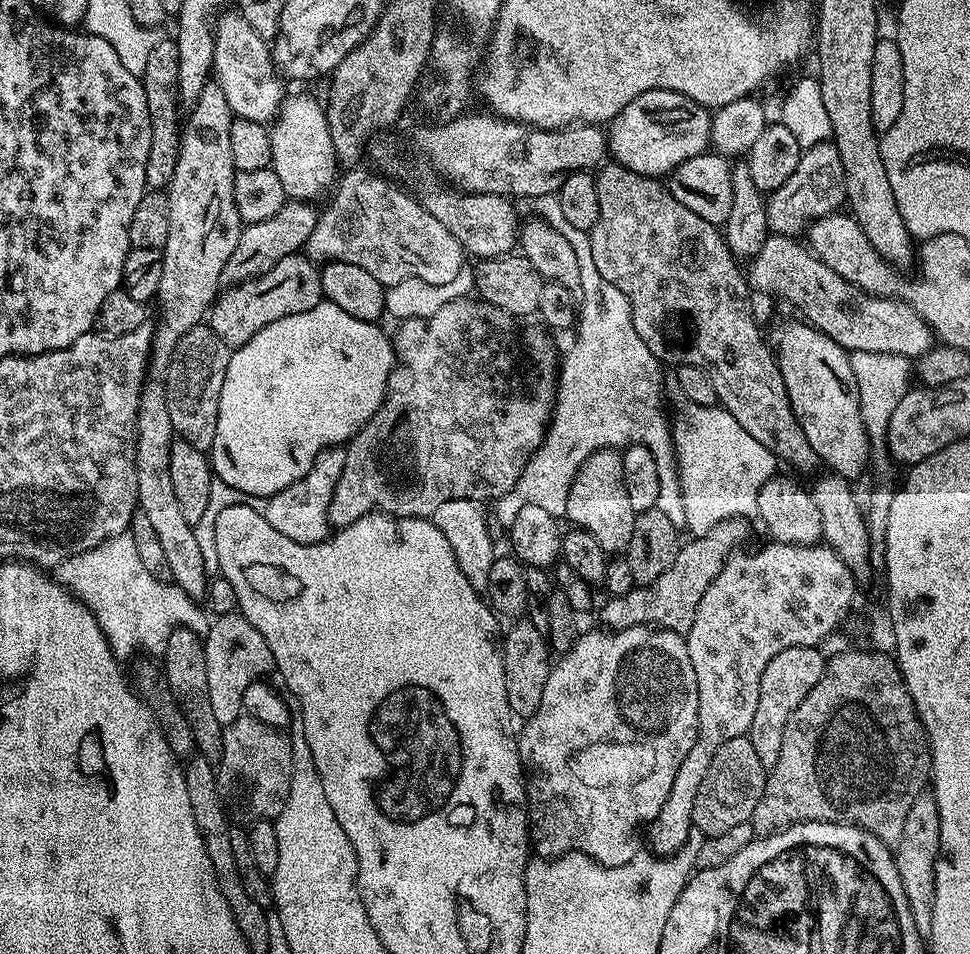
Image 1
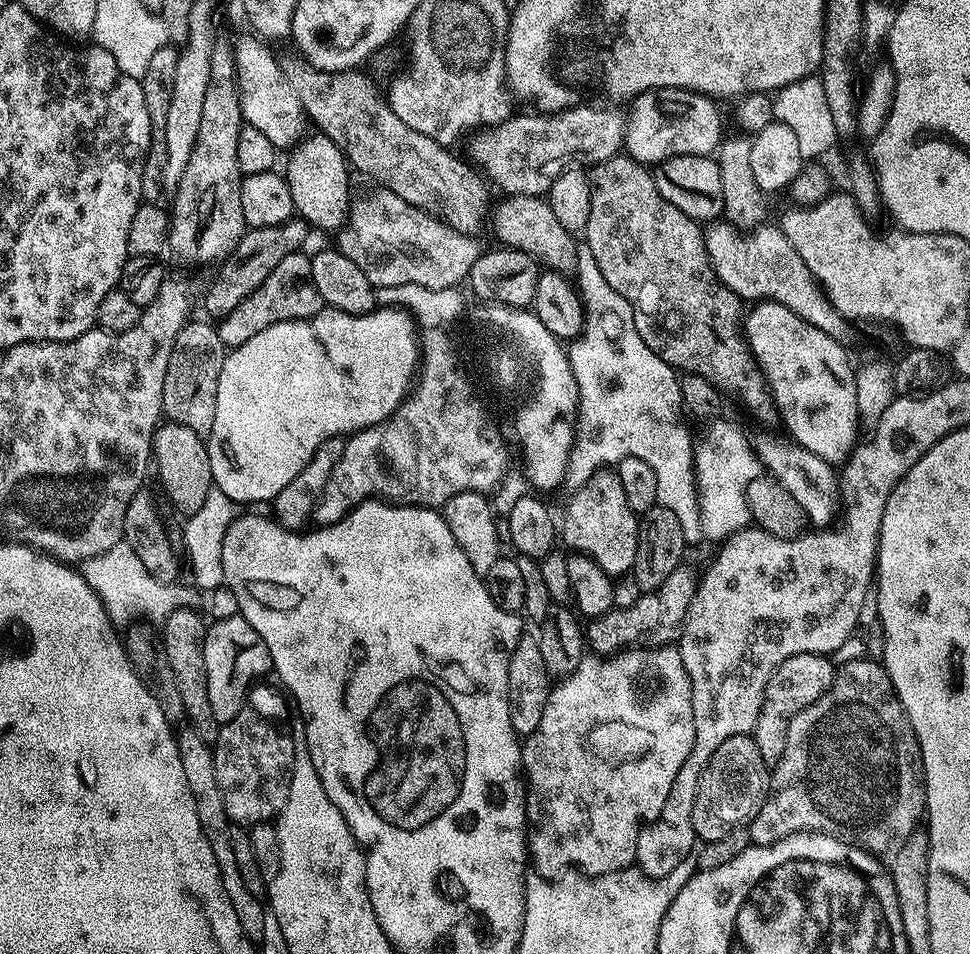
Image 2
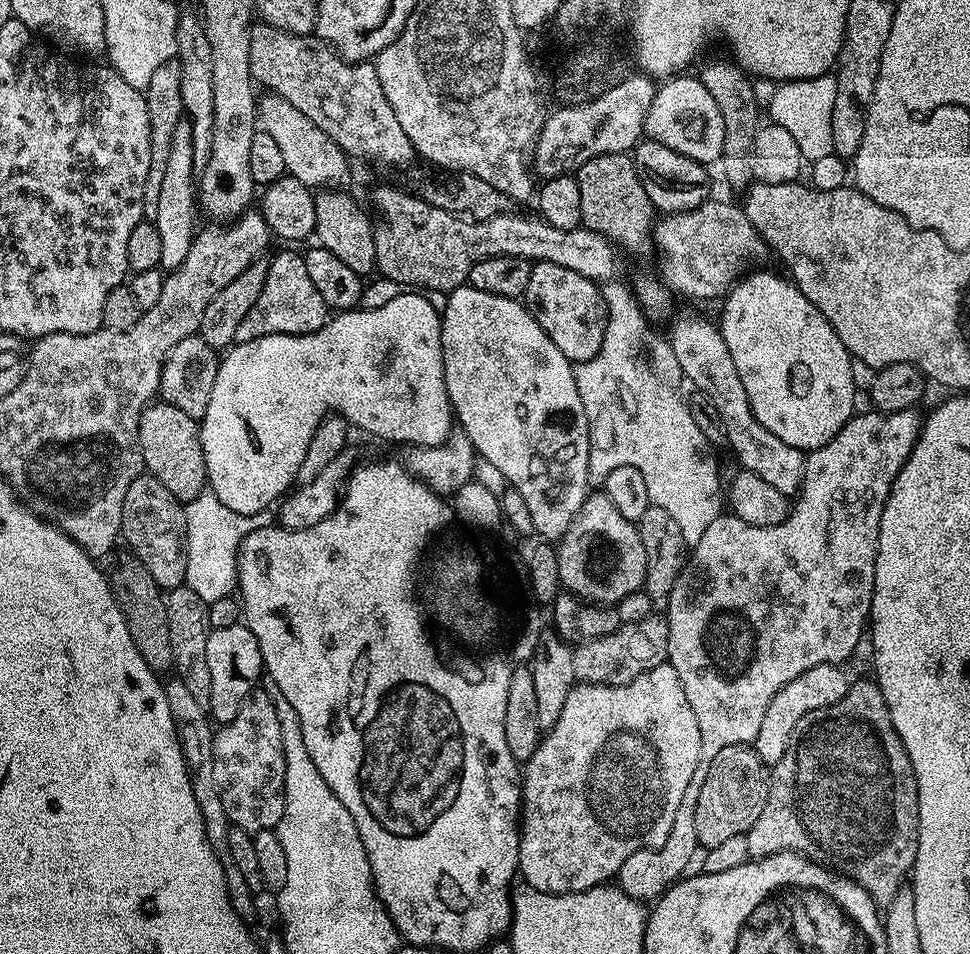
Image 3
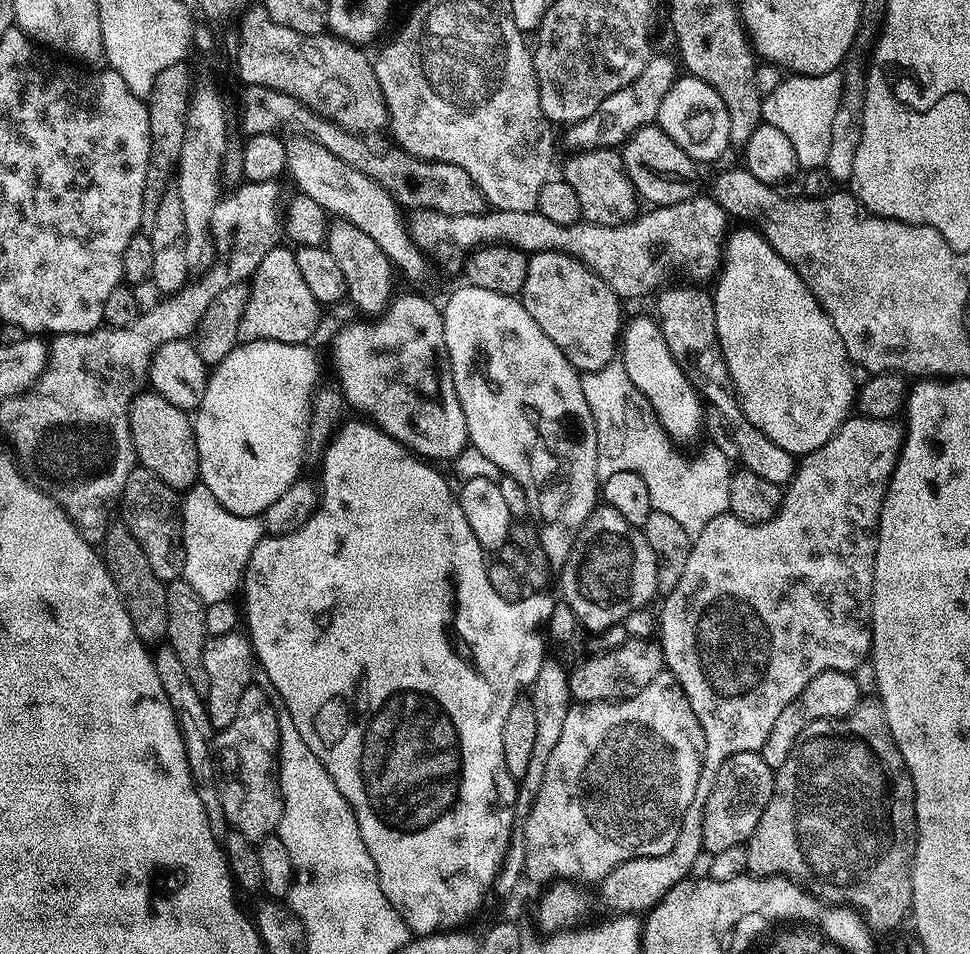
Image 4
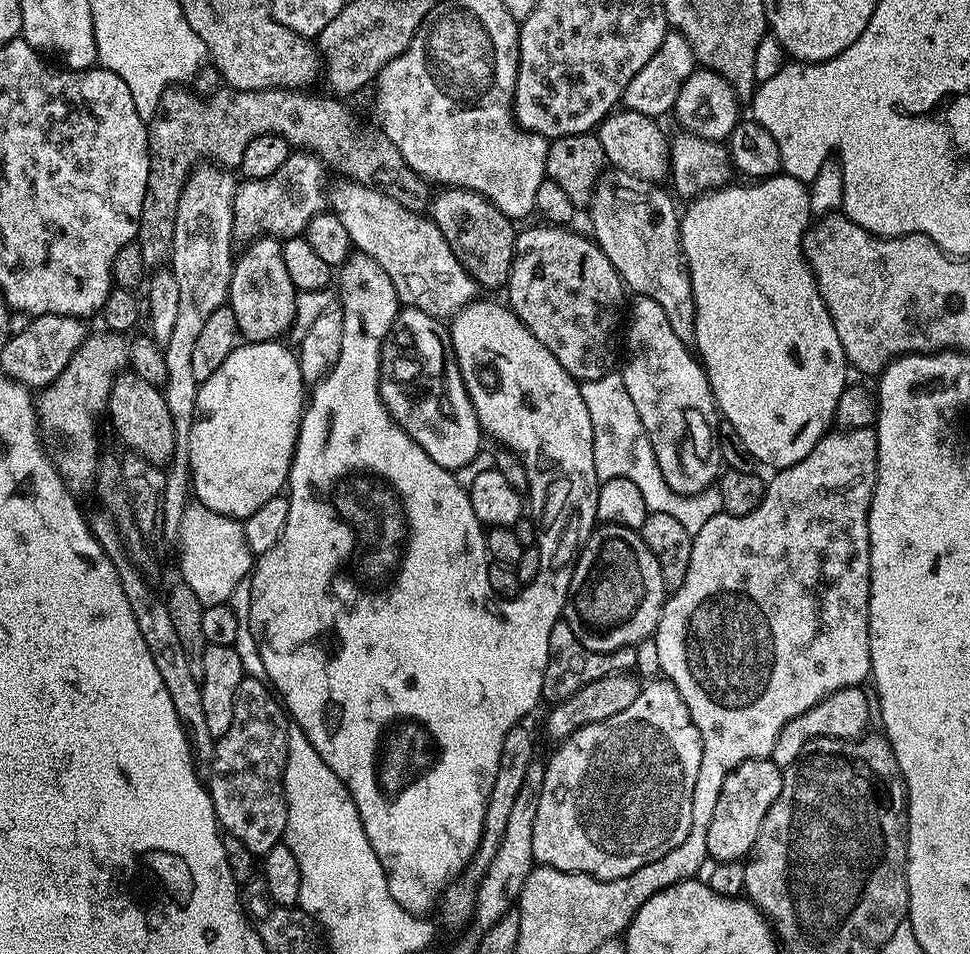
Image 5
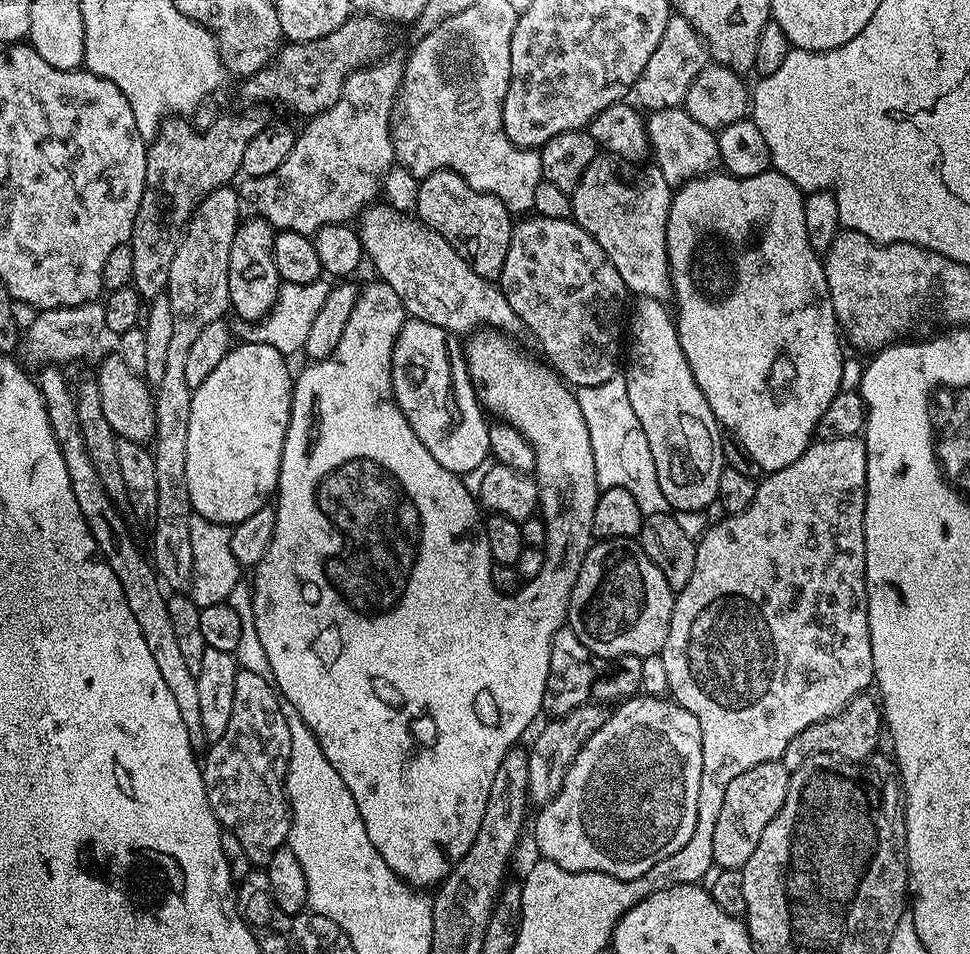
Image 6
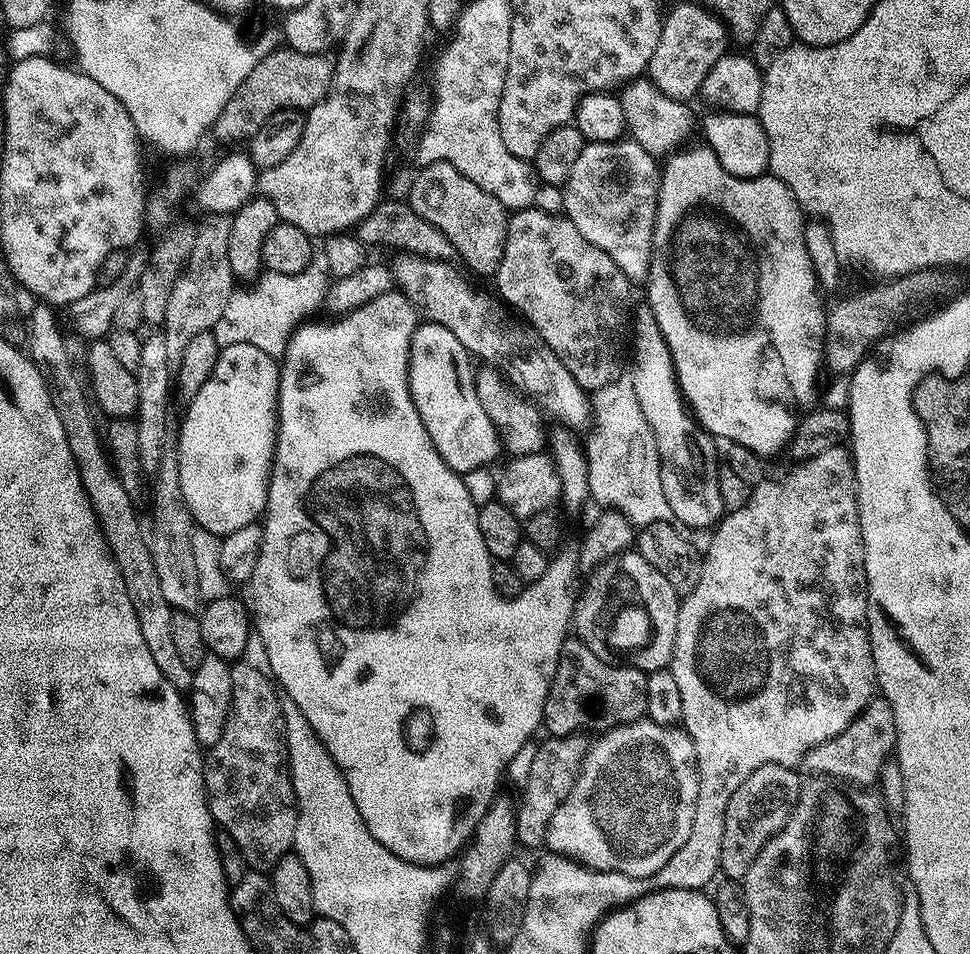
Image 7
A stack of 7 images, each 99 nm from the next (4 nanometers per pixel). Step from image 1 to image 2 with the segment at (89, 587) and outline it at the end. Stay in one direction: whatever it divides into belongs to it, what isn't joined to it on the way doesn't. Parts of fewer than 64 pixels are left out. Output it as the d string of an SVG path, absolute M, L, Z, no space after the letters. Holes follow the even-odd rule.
M123 542L110 546L106 554L98 554L85 560L82 575L85 582L99 594L100 601L113 622L128 622L133 618L147 618L152 622L160 622L174 610L199 605L201 596L195 587L187 583L163 584L158 582L158 578L150 578L146 566L142 566L138 559L138 554L134 554L134 550L130 550L130 546Z

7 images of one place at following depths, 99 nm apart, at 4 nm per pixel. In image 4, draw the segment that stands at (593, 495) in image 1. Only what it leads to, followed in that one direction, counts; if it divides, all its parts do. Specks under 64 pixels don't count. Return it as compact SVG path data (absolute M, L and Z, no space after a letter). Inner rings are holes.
M607 506L596 507L586 518L570 558L559 569L558 580L559 576L563 603L574 610L580 627L588 634L603 634L615 624L623 624L630 614L649 607L658 596L658 566L650 542L641 529Z

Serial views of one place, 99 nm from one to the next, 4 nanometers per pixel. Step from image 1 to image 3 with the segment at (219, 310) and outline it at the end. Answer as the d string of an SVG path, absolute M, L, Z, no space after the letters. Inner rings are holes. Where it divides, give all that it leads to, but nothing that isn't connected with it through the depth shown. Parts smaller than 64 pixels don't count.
M280 252L268 260L268 273L262 286L262 294L258 294L258 302L250 306L246 318L242 318L236 331L236 344L245 344L254 338L266 338L270 334L290 334L301 336L317 332L330 319L330 309L322 302L322 294L314 287L314 281L306 271L303 255L296 252Z

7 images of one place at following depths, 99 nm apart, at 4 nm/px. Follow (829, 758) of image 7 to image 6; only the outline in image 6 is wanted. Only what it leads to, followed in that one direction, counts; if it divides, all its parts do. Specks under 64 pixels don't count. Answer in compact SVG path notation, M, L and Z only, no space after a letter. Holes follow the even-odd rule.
M868 694L855 696L837 716L830 716L826 720L811 724L809 728L802 730L802 734L793 738L782 757L789 774L798 770L798 766L802 766L802 762L806 762L806 758L814 754L830 754L853 762L869 759L879 749L876 747L880 744L880 732L882 736L882 708L870 697Z

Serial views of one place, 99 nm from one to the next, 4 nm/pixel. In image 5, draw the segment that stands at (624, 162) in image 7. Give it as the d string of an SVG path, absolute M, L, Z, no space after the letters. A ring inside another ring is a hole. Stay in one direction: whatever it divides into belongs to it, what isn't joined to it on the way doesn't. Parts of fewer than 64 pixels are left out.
M619 170L605 171L590 202L592 208L592 232L597 244L610 258L614 270L618 270L620 279L633 293L649 296L666 312L670 327L684 345L691 345L696 339L696 302L692 297L692 283L684 251L680 245L680 216L677 201L663 192L659 183L642 178L634 178Z

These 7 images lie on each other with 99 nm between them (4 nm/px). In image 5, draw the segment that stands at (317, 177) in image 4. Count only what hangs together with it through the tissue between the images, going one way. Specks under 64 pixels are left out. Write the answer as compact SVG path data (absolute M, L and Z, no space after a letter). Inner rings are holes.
M340 178L337 181L332 193L329 191L326 196L330 211L340 219L342 226L346 226L346 234L350 234L353 249L365 252L367 256L374 258L374 262L378 262L378 266L382 266L382 270L386 270L390 282L394 282L396 297L399 298L401 305L417 308L437 318L451 318L460 309L472 303L477 295L478 285L470 278L462 262L458 262L454 250L450 250L435 219L427 220L427 215L402 206L371 184L358 184L347 178Z

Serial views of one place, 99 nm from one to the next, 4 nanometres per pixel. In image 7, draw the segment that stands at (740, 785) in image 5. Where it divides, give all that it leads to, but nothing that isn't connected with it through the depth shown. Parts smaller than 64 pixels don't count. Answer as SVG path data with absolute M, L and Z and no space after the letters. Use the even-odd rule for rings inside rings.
M763 764L734 790L734 798L730 798L730 806L726 806L726 830L722 833L720 872L725 877L743 878L746 870L750 870L750 862L758 858L762 846L782 830L800 793L802 776L796 771L795 767L786 764Z

